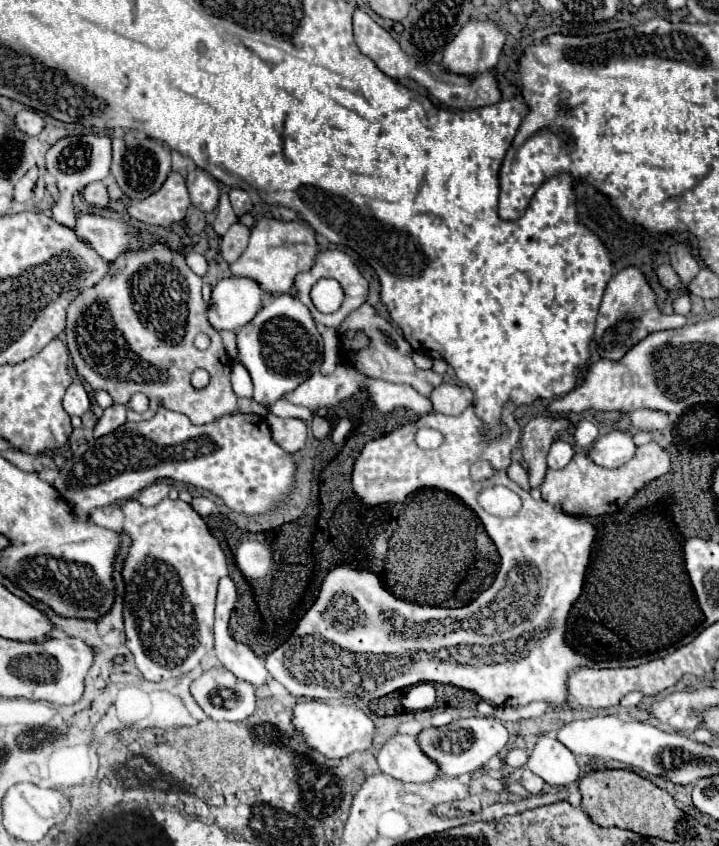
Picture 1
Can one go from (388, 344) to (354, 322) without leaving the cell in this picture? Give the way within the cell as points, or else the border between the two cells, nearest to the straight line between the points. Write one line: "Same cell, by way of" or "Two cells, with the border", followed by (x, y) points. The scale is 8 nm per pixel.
Same cell, by way of (370, 327)

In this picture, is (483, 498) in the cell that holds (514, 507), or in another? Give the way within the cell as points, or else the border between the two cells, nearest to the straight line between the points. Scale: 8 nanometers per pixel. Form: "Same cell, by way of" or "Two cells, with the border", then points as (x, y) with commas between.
Same cell, by way of (499, 503)

